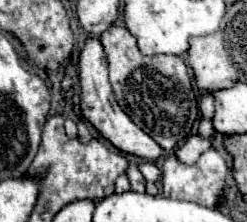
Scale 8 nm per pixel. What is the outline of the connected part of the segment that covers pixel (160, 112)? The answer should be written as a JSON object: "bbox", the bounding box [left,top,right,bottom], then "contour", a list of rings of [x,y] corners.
{"bbox":[100,25,198,153],"contour":[[[112,25],[100,35],[100,41],[110,63],[110,83],[122,111],[126,111],[126,115],[166,153],[174,151],[174,147],[178,145],[178,125],[182,143],[190,135],[190,129],[198,117],[198,103],[184,59],[174,55],[142,55],[138,51],[136,39],[124,25]]]}

